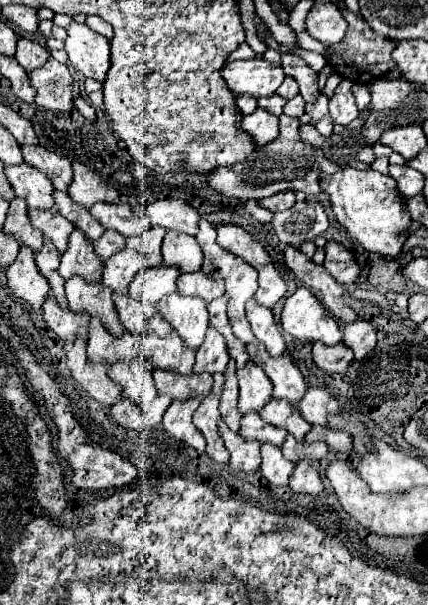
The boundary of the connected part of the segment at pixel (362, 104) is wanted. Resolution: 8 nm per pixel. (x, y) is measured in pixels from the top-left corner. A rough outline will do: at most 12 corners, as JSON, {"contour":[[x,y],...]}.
{"contour":[[355,83],[352,87],[359,111],[371,102],[367,85]]}

